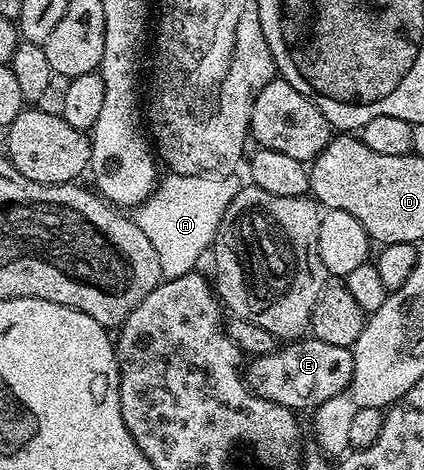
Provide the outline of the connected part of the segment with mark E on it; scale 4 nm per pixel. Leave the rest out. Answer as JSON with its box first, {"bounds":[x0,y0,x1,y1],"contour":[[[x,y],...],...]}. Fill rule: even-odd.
{"bounds":[244,335,354,411],"contour":[[[310,335],[283,344],[273,353],[253,358],[245,366],[244,376],[256,396],[295,411],[313,411],[320,403],[328,403],[332,395],[340,395],[340,391],[350,386],[353,367],[354,354],[350,349],[324,343]]]}

